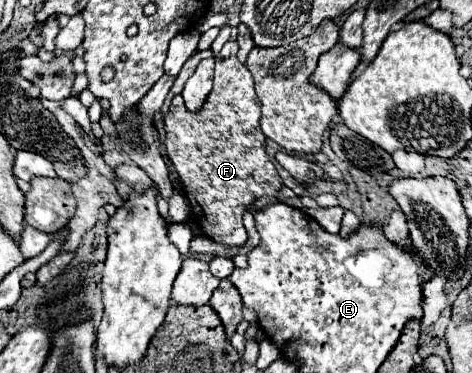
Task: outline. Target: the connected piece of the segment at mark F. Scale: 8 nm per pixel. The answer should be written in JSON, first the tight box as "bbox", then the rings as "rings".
{"bbox":[165,40,283,246],"rings":[[[229,40],[221,54],[215,58],[215,84],[199,112],[187,112],[183,98],[175,96],[169,112],[165,114],[165,148],[169,160],[173,162],[181,184],[185,186],[185,196],[191,204],[193,222],[217,244],[223,246],[243,246],[247,242],[247,232],[243,226],[243,212],[259,196],[275,196],[283,182],[265,154],[265,134],[259,128],[259,98],[253,90],[253,76],[237,60],[237,42]]]}

